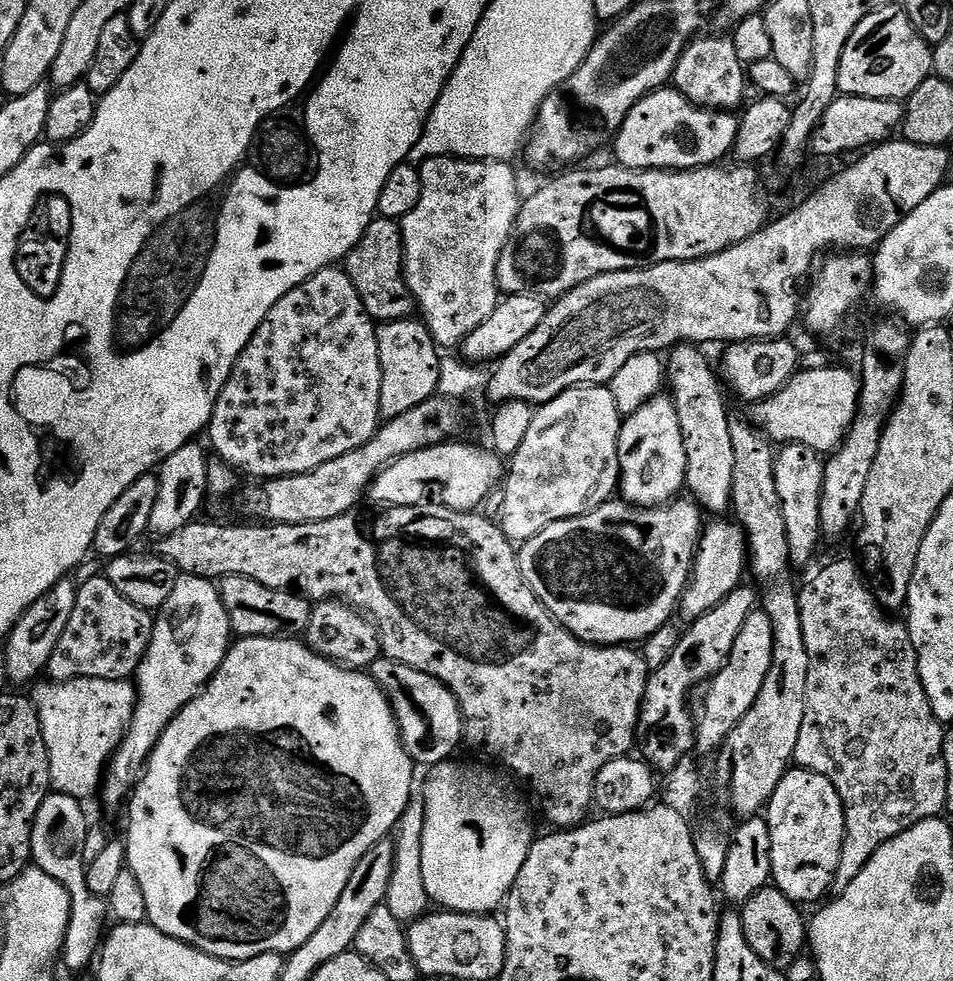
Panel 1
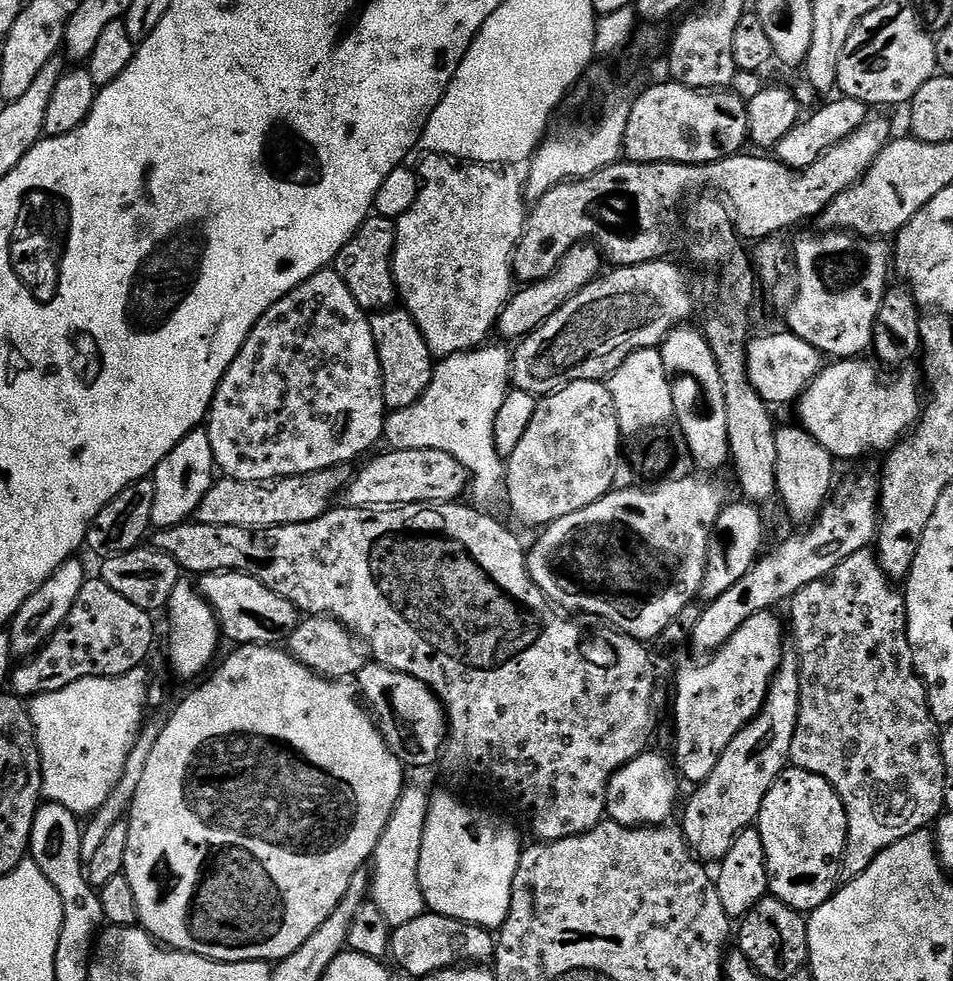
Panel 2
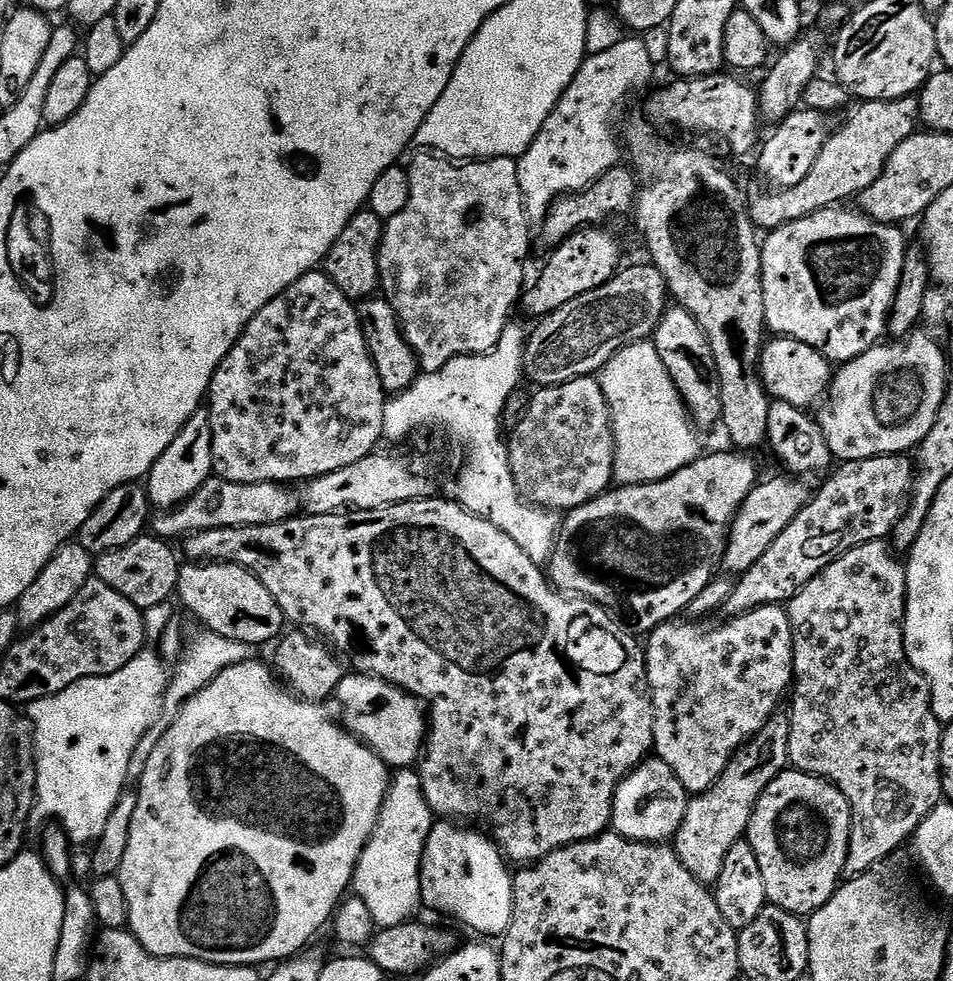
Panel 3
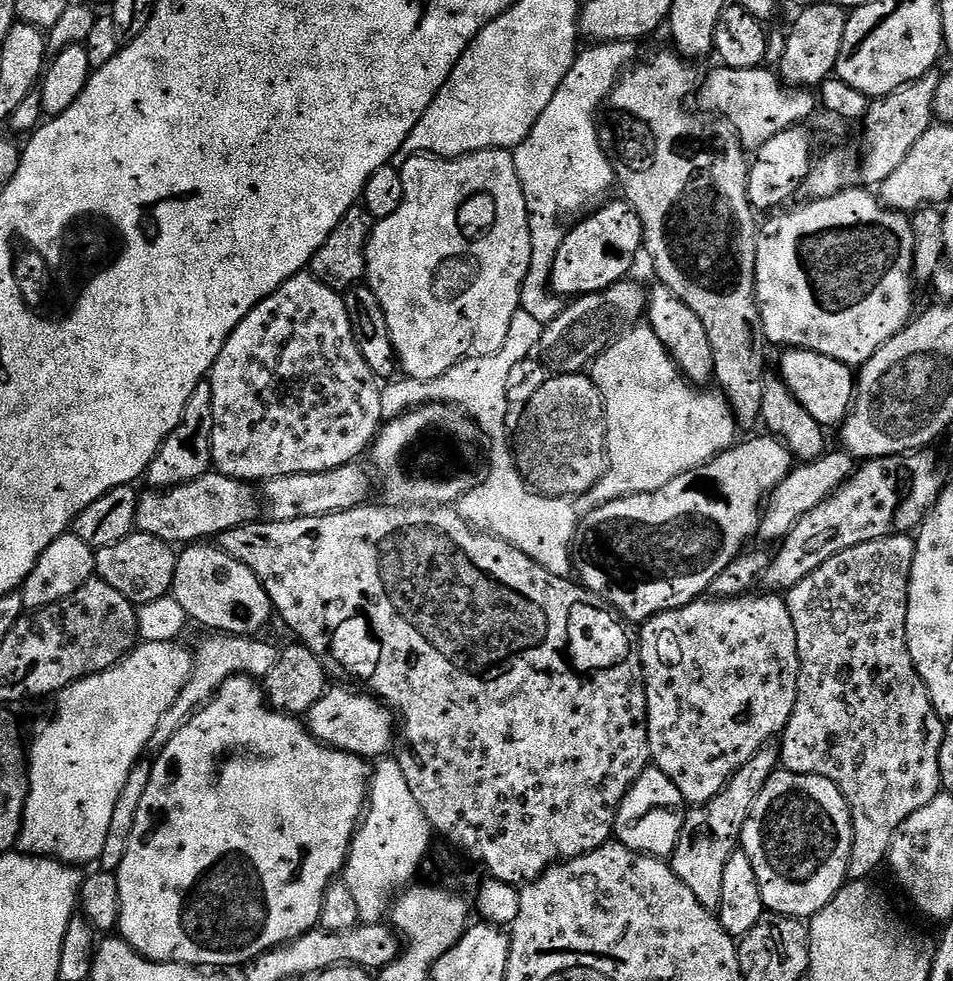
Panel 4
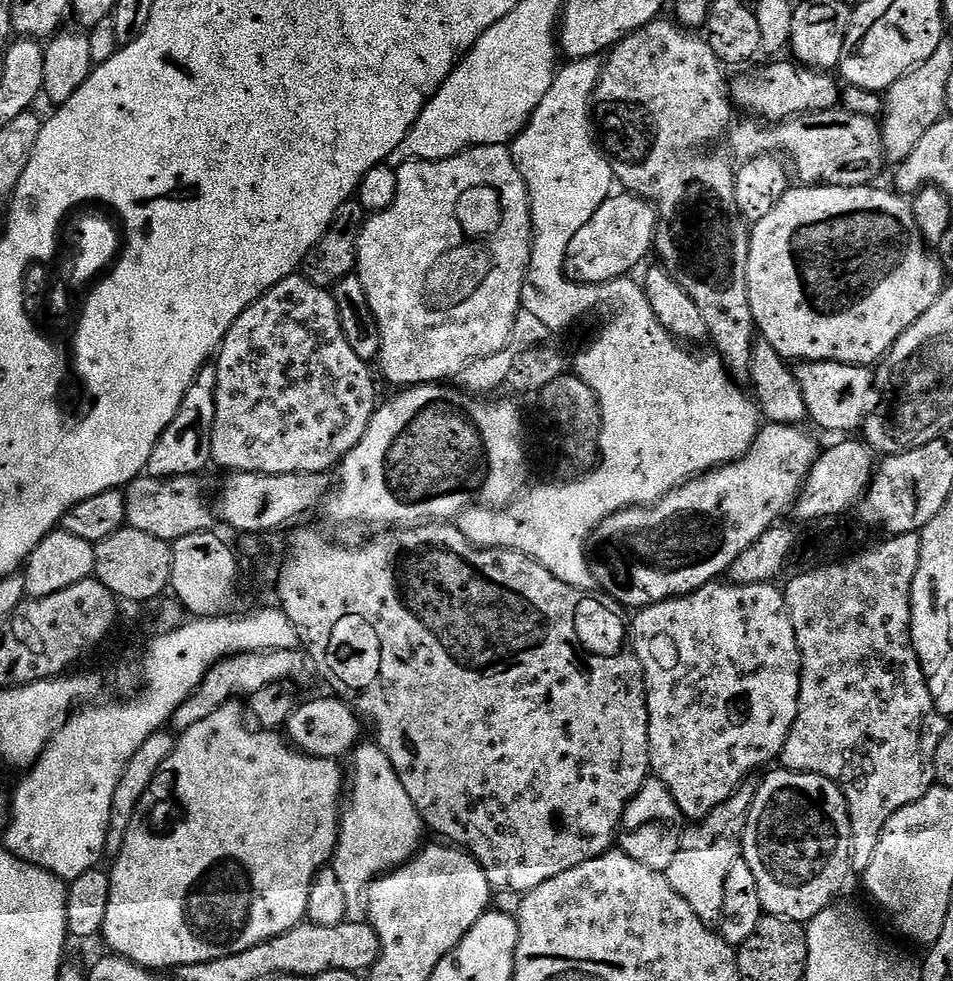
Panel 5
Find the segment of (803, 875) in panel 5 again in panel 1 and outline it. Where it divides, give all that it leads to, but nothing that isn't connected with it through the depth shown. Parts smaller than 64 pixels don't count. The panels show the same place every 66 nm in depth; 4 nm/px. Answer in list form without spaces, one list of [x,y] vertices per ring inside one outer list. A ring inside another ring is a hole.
[[[789,767],[768,800],[766,819],[770,828],[771,883],[797,906],[823,901],[832,892],[844,841],[844,807],[830,778]]]

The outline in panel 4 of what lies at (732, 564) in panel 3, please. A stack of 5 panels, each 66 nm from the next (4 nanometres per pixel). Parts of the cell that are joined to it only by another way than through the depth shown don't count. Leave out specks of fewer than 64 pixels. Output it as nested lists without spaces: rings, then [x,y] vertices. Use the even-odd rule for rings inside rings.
[[[828,450],[817,460],[797,463],[789,476],[769,495],[762,509],[758,529],[759,538],[773,540],[773,542],[783,540],[797,522],[806,514],[810,514],[810,510],[814,510],[814,506],[821,504],[836,489],[842,487],[852,477],[857,467],[857,461],[853,456],[843,450],[837,450],[837,452]]]

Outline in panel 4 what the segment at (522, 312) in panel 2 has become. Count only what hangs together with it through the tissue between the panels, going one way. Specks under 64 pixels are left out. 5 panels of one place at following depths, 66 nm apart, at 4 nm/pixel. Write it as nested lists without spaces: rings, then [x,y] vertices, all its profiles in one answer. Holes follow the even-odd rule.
[[[617,198],[613,204],[598,209],[593,216],[565,231],[553,262],[551,291],[561,298],[575,298],[606,290],[629,275],[643,247],[644,231],[638,214],[627,202]]]

